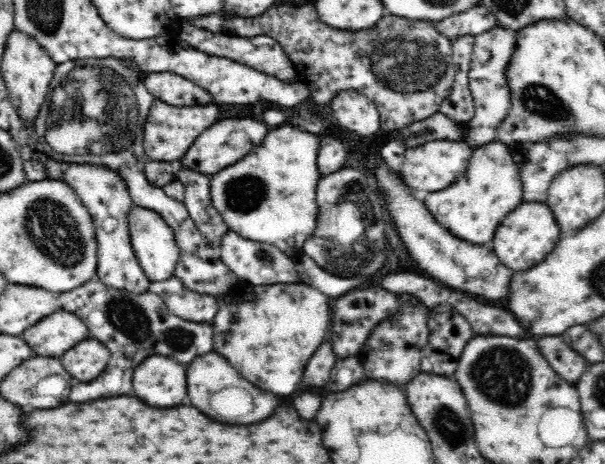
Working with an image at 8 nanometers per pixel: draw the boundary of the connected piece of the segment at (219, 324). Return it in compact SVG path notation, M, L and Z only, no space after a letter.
M297 282L234 285L220 300L219 310L211 324L214 328L215 352L225 356L255 386L271 390L273 394L287 396L297 392L295 388L301 386L305 364L325 341L323 338L329 334L329 322L331 322L331 306L327 295L315 287Z

